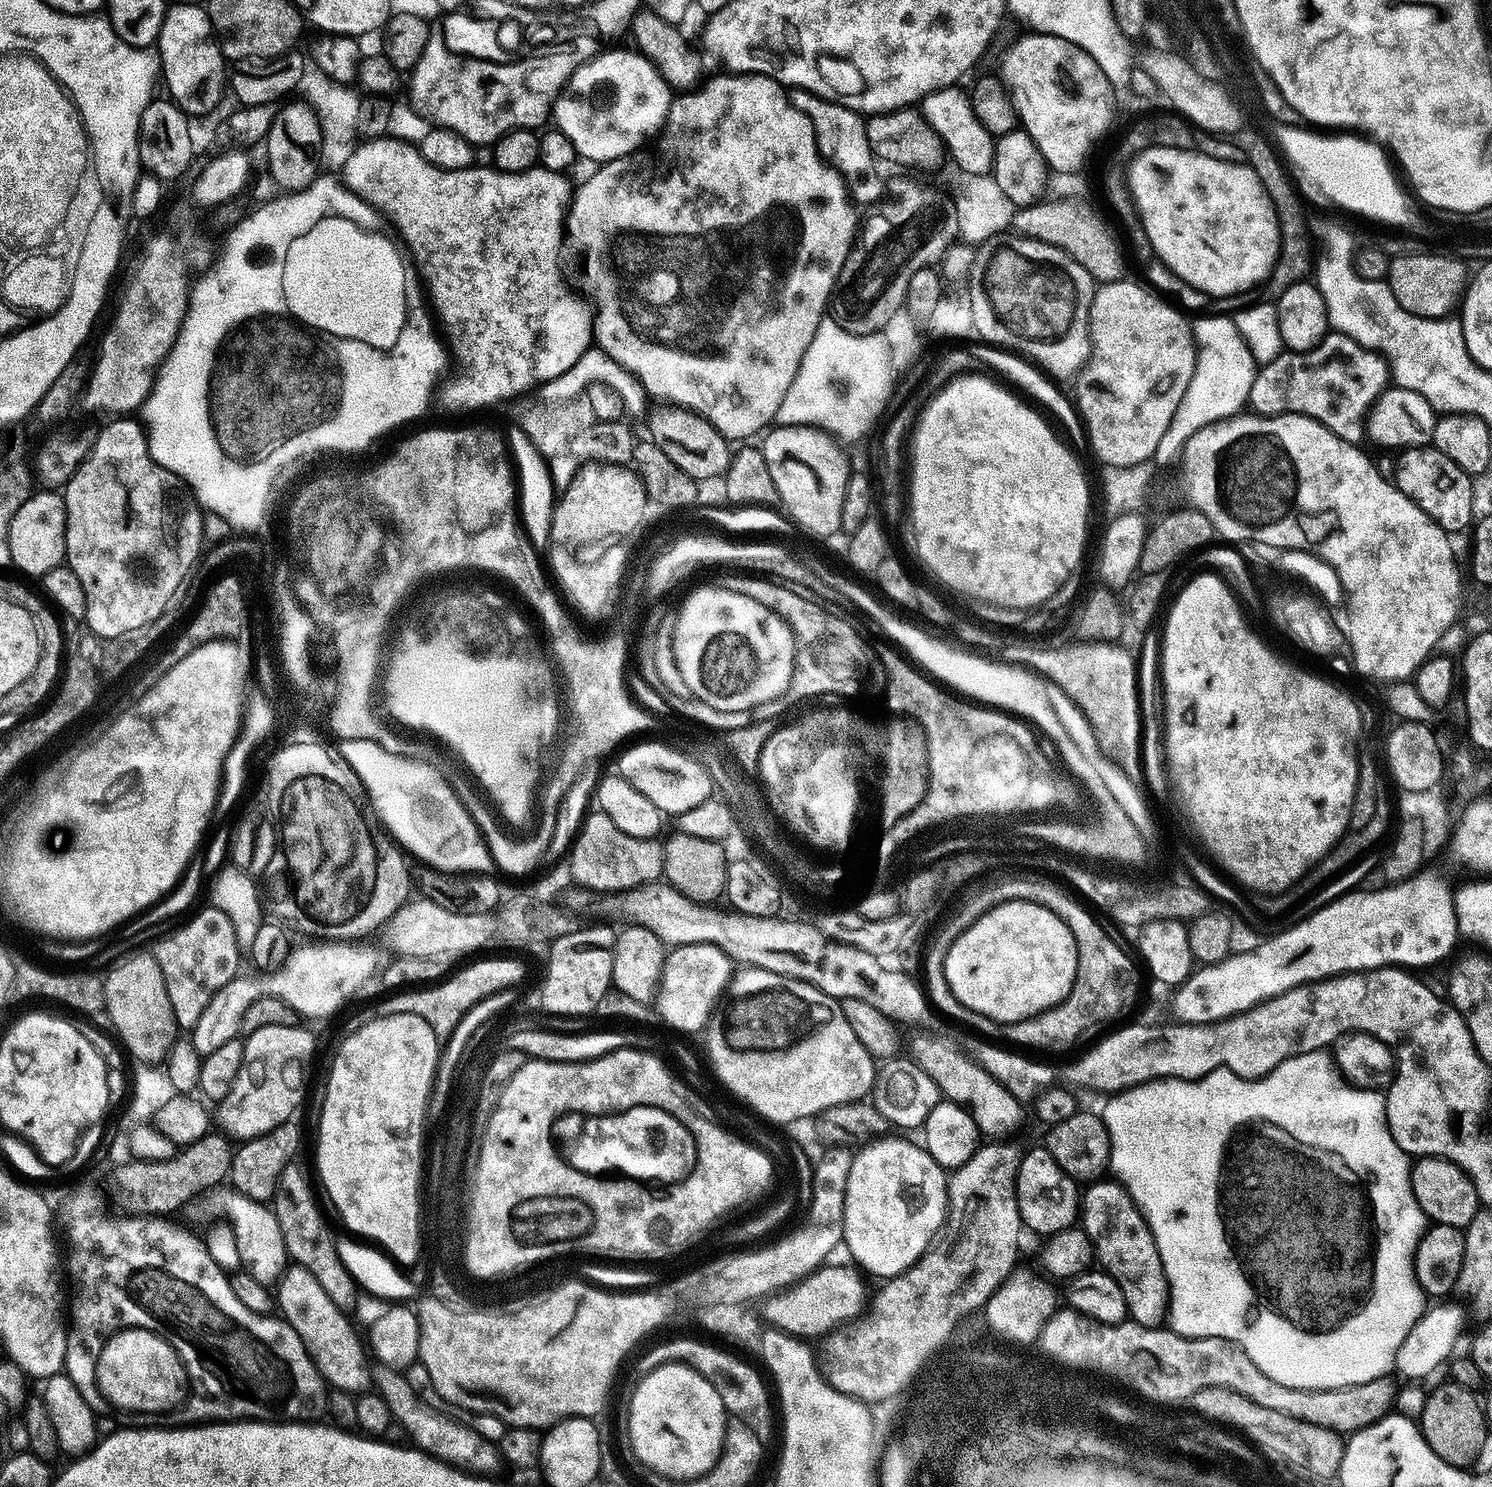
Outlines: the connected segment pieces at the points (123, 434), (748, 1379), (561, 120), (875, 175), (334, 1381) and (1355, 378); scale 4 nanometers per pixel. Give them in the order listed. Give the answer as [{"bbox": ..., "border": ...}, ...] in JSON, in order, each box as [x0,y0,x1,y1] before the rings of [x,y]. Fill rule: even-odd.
[{"bbox":[62,418,204,640],"border":[[[136,418],[109,419],[112,421],[97,434],[96,440],[94,436],[87,456],[62,489],[66,506],[66,564],[78,574],[78,582],[86,590],[83,623],[87,631],[105,640],[154,622],[166,610],[174,594],[184,588],[188,571],[197,567],[204,540],[201,509],[181,491],[180,479],[154,462],[143,423],[132,419]]]},{"bbox":[635,1340,774,1441],"border":[[[664,1340],[661,1344],[654,1345],[637,1362],[635,1375],[649,1376],[663,1364],[684,1364],[702,1374],[702,1378],[706,1378],[712,1383],[714,1390],[718,1390],[718,1398],[722,1398],[725,1413],[729,1417],[746,1422],[746,1426],[750,1426],[750,1430],[754,1430],[754,1434],[758,1434],[760,1440],[771,1441],[774,1404],[773,1401],[772,1404],[768,1401],[768,1388],[764,1385],[763,1378],[746,1361],[739,1360],[738,1357],[731,1356],[730,1353],[723,1352],[704,1340]]]},{"bbox":[551,46,674,166],"border":[[[620,46],[601,50],[591,60],[578,66],[552,106],[551,119],[556,129],[574,142],[574,150],[581,161],[593,160],[596,166],[641,151],[663,128],[674,99],[673,89],[669,88],[662,74],[643,53],[637,50],[627,52],[624,48],[616,47]]]},{"bbox":[788,88,886,202],"border":[[[794,88],[788,92],[788,100],[800,110],[814,128],[816,146],[820,155],[839,172],[844,180],[844,187],[853,201],[869,196],[872,202],[879,201],[886,192],[885,177],[880,177],[878,161],[870,150],[870,142],[866,138],[866,120],[861,113],[850,110],[841,104],[818,98],[814,94]]]},{"bbox":[274,1264,373,1394],"border":[[[301,1264],[285,1268],[274,1288],[274,1304],[279,1315],[292,1327],[294,1334],[302,1338],[302,1346],[306,1346],[314,1366],[333,1389],[360,1394],[373,1383],[373,1369],[368,1368],[370,1356],[361,1333],[359,1336],[344,1311],[330,1302],[326,1290],[318,1286],[310,1270],[306,1270]]]},{"bbox":[1248,330,1389,445],"border":[[[1332,330],[1322,338],[1318,346],[1314,346],[1309,352],[1285,350],[1269,364],[1259,365],[1254,378],[1254,386],[1250,386],[1248,404],[1251,411],[1258,416],[1280,416],[1284,412],[1297,412],[1299,416],[1309,416],[1322,426],[1326,426],[1334,434],[1338,434],[1338,438],[1359,445],[1360,436],[1362,440],[1362,424],[1361,421],[1360,424],[1356,421],[1356,416],[1365,417],[1373,401],[1385,388],[1389,387],[1389,384],[1388,363],[1379,353],[1363,348],[1361,344],[1354,342],[1354,338]]]}]

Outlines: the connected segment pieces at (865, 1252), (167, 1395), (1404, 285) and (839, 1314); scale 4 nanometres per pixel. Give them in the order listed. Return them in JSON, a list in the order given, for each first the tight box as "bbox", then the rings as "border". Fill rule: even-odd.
[{"bbox":[843,1139,950,1276],"border":[[[874,1139],[852,1158],[845,1190],[843,1247],[872,1276],[900,1276],[929,1251],[932,1239],[950,1216],[949,1177],[919,1143]]]},{"bbox":[96,1328,190,1413],"border":[[[121,1328],[120,1331],[115,1332],[113,1336],[108,1338],[104,1344],[104,1349],[101,1350],[100,1357],[96,1363],[97,1370],[97,1386],[100,1387],[102,1395],[108,1400],[109,1405],[113,1409],[121,1408],[121,1413],[134,1413],[134,1412],[154,1412],[154,1413],[168,1413],[173,1409],[178,1409],[184,1404],[185,1400],[190,1395],[190,1381],[188,1379],[188,1372],[184,1368],[184,1364],[180,1361],[180,1356],[166,1343],[158,1334],[154,1334],[145,1328]]]},{"bbox":[1386,250,1466,318],"border":[[[1432,250],[1409,256],[1394,256],[1388,261],[1386,283],[1394,298],[1398,298],[1398,306],[1402,306],[1402,310],[1422,318],[1438,318],[1449,315],[1461,303],[1466,291],[1464,267],[1464,260],[1439,255]]]},{"bbox":[767,1266,866,1338],"border":[[[829,1266],[818,1268],[807,1278],[803,1278],[796,1285],[787,1289],[780,1298],[774,1298],[770,1302],[774,1310],[768,1308],[767,1312],[772,1314],[775,1327],[779,1331],[784,1331],[797,1338],[809,1338],[808,1336],[818,1338],[855,1319],[863,1311],[866,1296],[864,1300],[861,1273],[857,1269],[854,1271],[844,1266]]]}]

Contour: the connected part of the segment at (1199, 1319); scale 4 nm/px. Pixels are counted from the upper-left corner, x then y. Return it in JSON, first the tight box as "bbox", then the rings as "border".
{"bbox":[1102,1051,1430,1390],"border":[[[1327,1051],[1307,1052],[1291,1056],[1286,1062],[1282,1062],[1270,1074],[1259,1076],[1257,1080],[1246,1080],[1244,1077],[1234,1074],[1228,1068],[1219,1068],[1210,1074],[1206,1074],[1201,1080],[1147,1080],[1144,1084],[1139,1084],[1133,1088],[1128,1088],[1124,1092],[1118,1092],[1107,1097],[1102,1111],[1102,1119],[1112,1147],[1112,1159],[1110,1161],[1110,1172],[1113,1177],[1130,1194],[1130,1198],[1138,1206],[1138,1210],[1144,1215],[1144,1220],[1150,1226],[1154,1234],[1154,1242],[1158,1246],[1158,1254],[1162,1258],[1164,1273],[1168,1279],[1169,1319],[1171,1331],[1179,1336],[1189,1336],[1190,1338],[1223,1338],[1232,1344],[1237,1344],[1245,1354],[1274,1382],[1282,1382],[1282,1386],[1291,1388],[1301,1388],[1302,1390],[1334,1390],[1335,1388],[1345,1388],[1346,1386],[1358,1386],[1362,1382],[1370,1382],[1374,1378],[1382,1378],[1389,1375],[1395,1369],[1396,1355],[1398,1354],[1402,1342],[1406,1342],[1406,1336],[1410,1330],[1424,1317],[1426,1311],[1426,1293],[1420,1288],[1420,1282],[1416,1277],[1414,1261],[1416,1258],[1416,1248],[1420,1245],[1430,1221],[1424,1215],[1422,1206],[1418,1204],[1418,1198],[1414,1196],[1412,1189],[1412,1164],[1408,1153],[1394,1142],[1394,1138],[1388,1129],[1388,1119],[1384,1109],[1385,1097],[1379,1091],[1373,1090],[1368,1086],[1357,1086],[1349,1082],[1344,1073],[1337,1067],[1335,1059]]]}

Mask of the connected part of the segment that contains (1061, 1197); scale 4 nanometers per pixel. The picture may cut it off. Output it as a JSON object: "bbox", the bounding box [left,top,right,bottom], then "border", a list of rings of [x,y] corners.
{"bbox":[1016,1147,1082,1238],"border":[[[1047,1147],[1032,1148],[1020,1158],[1016,1178],[1017,1204],[1023,1227],[1037,1232],[1041,1238],[1056,1236],[1073,1227],[1082,1212],[1082,1192],[1072,1179],[1049,1154]]]}

